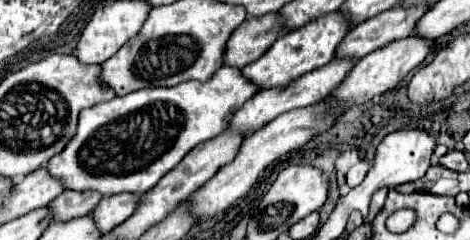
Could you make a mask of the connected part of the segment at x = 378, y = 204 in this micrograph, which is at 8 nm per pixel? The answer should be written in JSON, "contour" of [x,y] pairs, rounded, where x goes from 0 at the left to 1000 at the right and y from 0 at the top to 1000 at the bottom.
{"contour":[[[813,783],[800,796],[791,813],[787,854],[785,854],[785,888],[781,900],[783,925],[789,925],[800,904],[804,883],[813,871],[813,863],[817,858],[826,796],[828,792],[823,783]]]}

